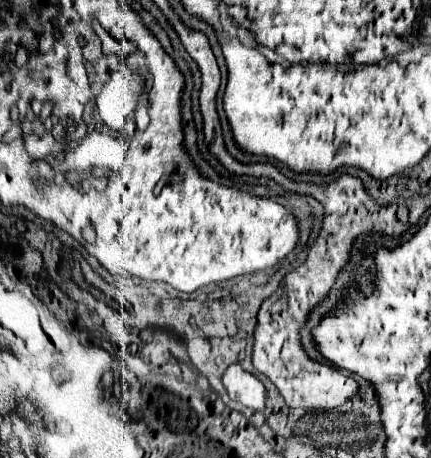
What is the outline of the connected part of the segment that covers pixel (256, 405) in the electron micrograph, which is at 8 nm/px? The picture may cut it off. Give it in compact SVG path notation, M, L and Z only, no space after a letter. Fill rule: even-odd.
M231 365L223 375L223 385L233 401L239 401L241 405L253 409L253 411L265 411L267 407L267 391L263 383L247 373L241 365Z

